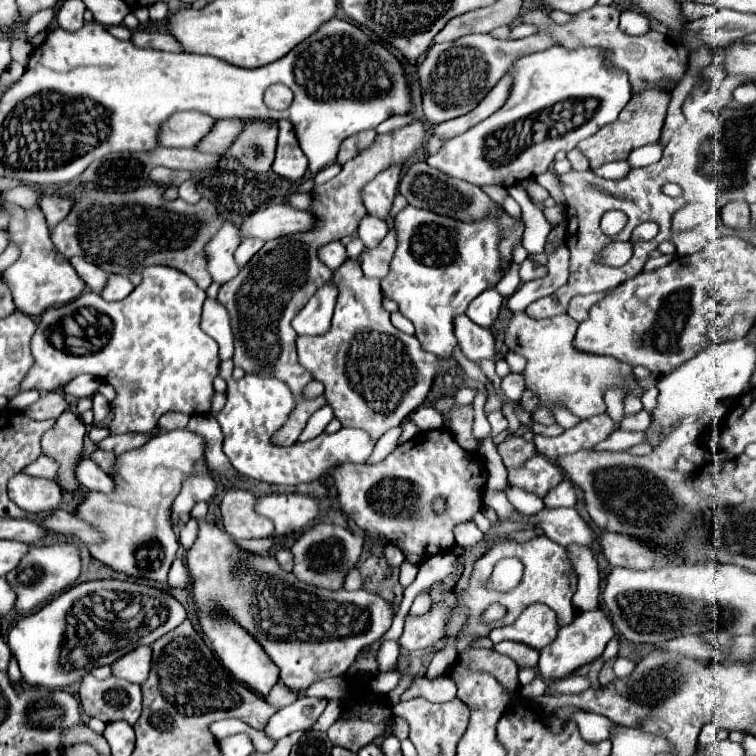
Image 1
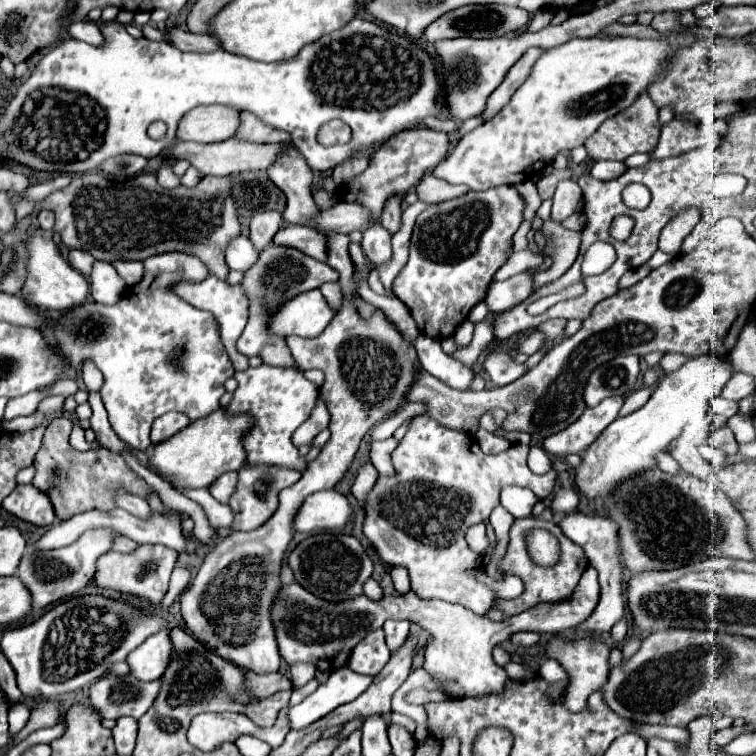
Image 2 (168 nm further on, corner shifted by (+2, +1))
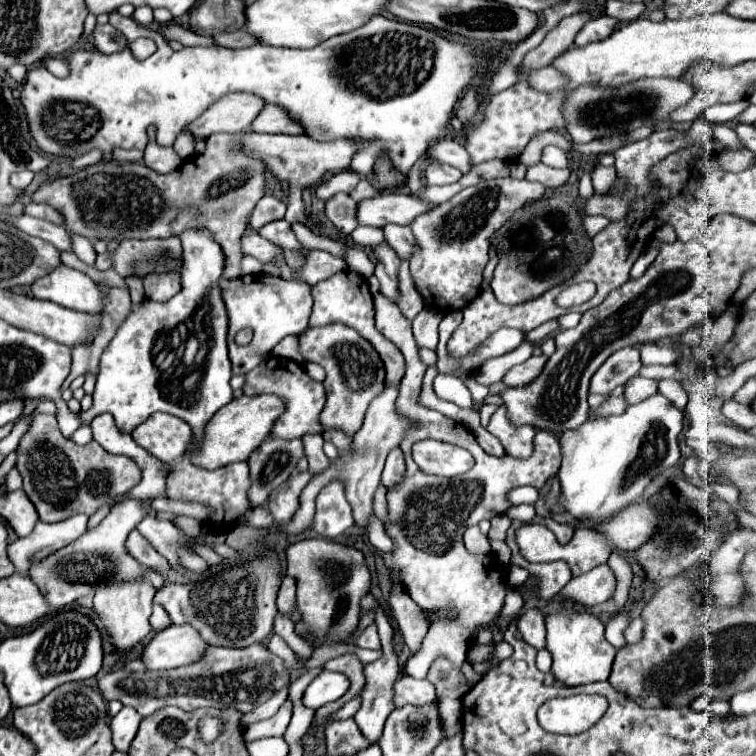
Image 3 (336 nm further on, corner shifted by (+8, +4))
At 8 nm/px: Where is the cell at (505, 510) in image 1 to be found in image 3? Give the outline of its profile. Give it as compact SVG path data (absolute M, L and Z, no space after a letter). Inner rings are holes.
M516 487L508 493L508 501L512 505L520 505L520 503L536 503L538 499L538 489L536 487Z

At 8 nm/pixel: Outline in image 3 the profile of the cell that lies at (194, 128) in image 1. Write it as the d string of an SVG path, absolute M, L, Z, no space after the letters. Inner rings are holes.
M230 93L216 101L204 115L188 125L188 131L200 139L212 133L242 133L262 111L264 99L250 93Z

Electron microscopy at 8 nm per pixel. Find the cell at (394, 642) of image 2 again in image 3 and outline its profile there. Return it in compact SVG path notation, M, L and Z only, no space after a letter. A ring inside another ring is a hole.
M372 593L362 599L362 611L370 611L370 609L376 613L376 625L378 625L378 633L380 633L380 641L382 641L382 651L384 651L384 655L382 655L378 661L374 661L374 663L364 665L366 685L364 685L364 689L362 689L362 695L360 695L360 697L362 697L362 703L360 703L358 713L354 715L354 721L358 723L358 727L360 727L360 731L364 733L364 737L366 737L370 743L376 743L376 741L380 739L380 735L382 735L386 717L394 711L394 687L392 687L392 685L394 685L394 681L396 681L398 675L400 675L400 667L398 667L396 653L394 653L394 649L392 649L392 635L394 635L394 629L392 629L388 617L384 615L380 603L374 599Z

